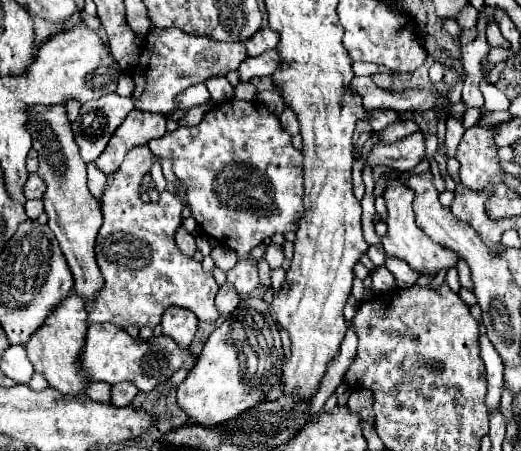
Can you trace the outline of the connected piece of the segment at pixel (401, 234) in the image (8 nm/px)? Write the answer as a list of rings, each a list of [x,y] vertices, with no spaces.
[[[388,180],[386,182],[386,190],[384,190],[384,200],[386,200],[386,208],[388,208],[388,218],[386,218],[386,224],[388,224],[388,232],[386,236],[382,238],[382,246],[386,250],[388,256],[396,256],[404,262],[408,262],[416,272],[422,272],[426,270],[428,274],[432,272],[438,272],[438,270],[448,270],[450,266],[456,266],[456,260],[458,260],[458,254],[450,248],[444,248],[436,242],[432,242],[424,230],[420,230],[420,226],[416,224],[416,218],[414,218],[414,210],[412,210],[412,202],[414,202],[414,192],[402,184],[400,180]]]

